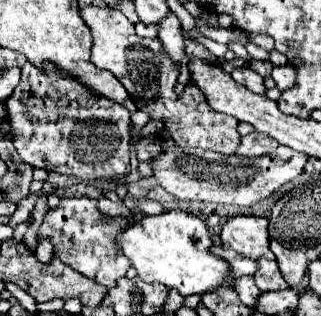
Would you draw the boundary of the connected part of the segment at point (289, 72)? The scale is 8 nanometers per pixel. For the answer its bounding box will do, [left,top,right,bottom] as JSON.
[271,66,297,92]

